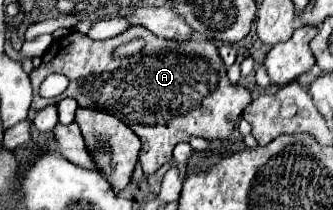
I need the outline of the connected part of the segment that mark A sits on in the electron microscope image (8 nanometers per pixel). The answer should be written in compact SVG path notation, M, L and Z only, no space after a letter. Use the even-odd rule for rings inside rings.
M135 25L117 37L100 41L89 39L77 31L55 39L43 55L43 63L33 69L31 83L31 109L35 111L47 105L57 105L67 95L73 97L79 107L101 109L131 127L143 143L139 151L139 163L145 175L151 175L161 165L169 163L173 159L173 147L181 141L187 143L191 135L209 141L229 139L241 111L251 103L249 91L229 81L225 63L221 61L215 43L173 43L167 39L157 39L149 29L141 25ZM135 37L141 37L147 43L141 53L125 59L111 57L111 51L115 47ZM51 73L65 75L69 79L69 87L53 99L43 99L39 95L39 87Z

